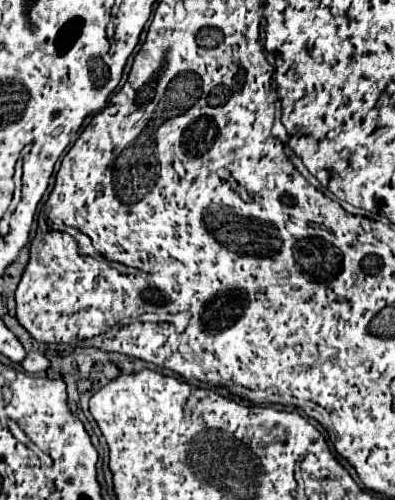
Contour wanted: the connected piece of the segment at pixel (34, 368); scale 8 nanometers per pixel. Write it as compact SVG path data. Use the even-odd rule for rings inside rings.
M30 352L28 358L22 362L22 366L24 366L26 372L36 374L36 372L44 372L44 370L48 370L48 368L50 368L50 362L48 362L42 354L38 354L38 352Z

